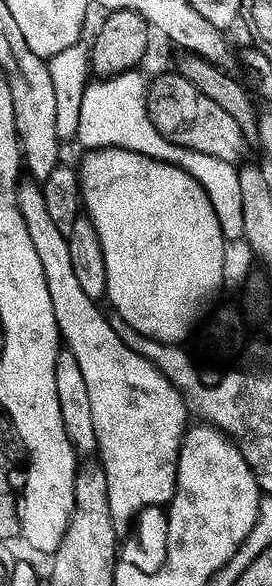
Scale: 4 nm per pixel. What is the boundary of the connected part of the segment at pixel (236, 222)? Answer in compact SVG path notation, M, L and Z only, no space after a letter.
M129 71L127 73L115 73L107 79L93 80L86 87L82 95L82 111L78 119L78 131L76 141L84 144L85 150L94 149L130 149L135 153L142 153L147 157L153 157L156 161L168 161L171 165L179 165L180 168L190 174L195 181L203 187L214 211L218 215L218 223L222 227L225 238L229 242L240 241L244 235L244 216L242 215L242 187L238 187L238 169L231 161L223 161L214 155L196 153L193 149L183 149L181 145L175 145L167 141L154 127L154 123L148 117L148 103L146 98L146 77L140 71Z

